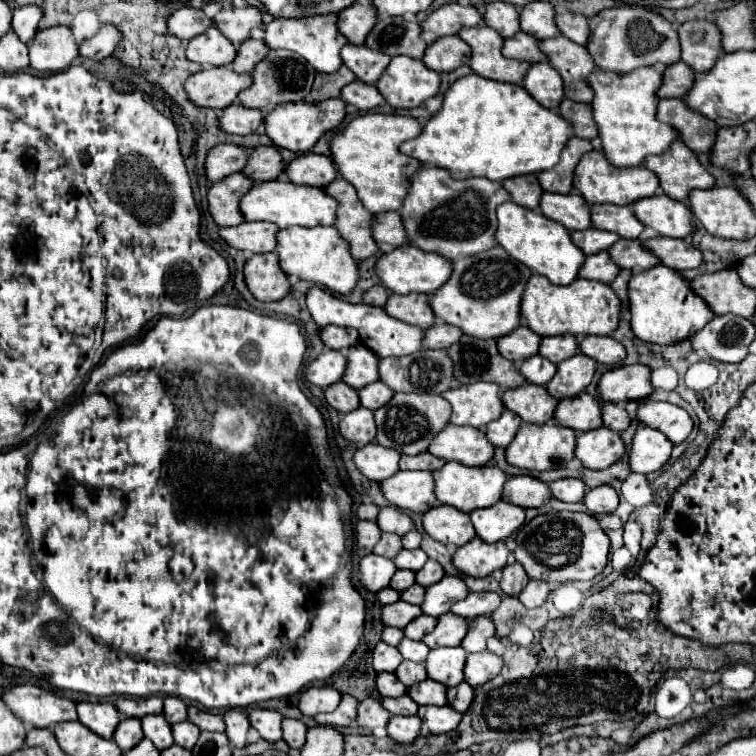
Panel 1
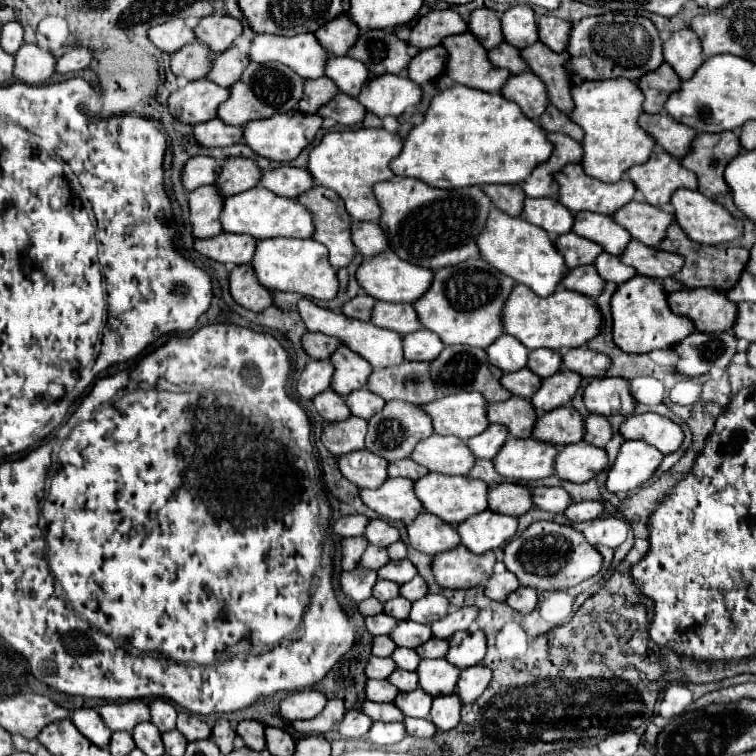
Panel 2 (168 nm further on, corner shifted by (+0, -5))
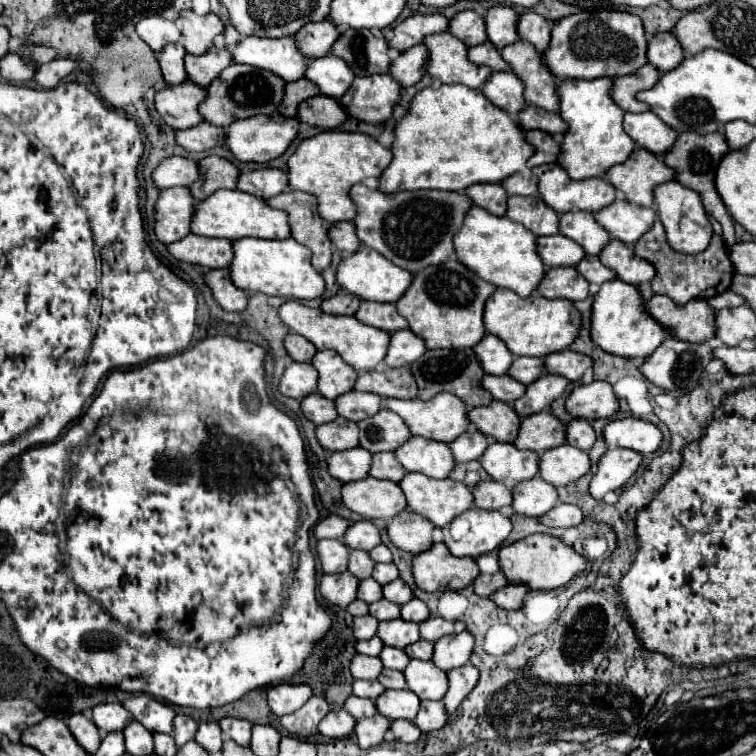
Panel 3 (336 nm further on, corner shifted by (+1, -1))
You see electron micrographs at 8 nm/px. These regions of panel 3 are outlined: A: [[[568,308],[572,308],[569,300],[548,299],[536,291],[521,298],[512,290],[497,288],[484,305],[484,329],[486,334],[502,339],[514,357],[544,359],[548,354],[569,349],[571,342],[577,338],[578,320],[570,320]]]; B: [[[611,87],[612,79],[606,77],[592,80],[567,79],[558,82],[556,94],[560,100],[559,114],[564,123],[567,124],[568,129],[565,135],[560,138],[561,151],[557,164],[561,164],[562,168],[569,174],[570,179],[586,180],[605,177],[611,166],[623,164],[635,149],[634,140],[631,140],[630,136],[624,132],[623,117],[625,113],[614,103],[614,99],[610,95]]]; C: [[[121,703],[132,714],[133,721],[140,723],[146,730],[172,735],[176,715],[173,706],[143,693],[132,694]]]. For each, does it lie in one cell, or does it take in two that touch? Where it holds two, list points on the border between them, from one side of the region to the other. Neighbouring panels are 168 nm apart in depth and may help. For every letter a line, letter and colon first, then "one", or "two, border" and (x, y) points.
A: one
B: one
C: one

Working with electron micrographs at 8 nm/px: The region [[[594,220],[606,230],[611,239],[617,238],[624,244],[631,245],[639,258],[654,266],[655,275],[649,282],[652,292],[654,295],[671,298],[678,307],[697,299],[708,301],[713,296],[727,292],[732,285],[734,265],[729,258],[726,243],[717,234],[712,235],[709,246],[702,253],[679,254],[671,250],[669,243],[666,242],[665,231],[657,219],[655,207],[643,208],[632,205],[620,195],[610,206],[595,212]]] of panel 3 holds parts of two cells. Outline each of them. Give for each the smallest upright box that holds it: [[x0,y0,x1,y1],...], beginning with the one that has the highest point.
[[594,195,657,246],[632,219,734,307]]

